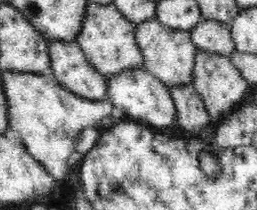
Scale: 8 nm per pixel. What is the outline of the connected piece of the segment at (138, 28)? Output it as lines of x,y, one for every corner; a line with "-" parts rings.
157,18
146,19
134,27
134,39
140,46
144,58
144,69
157,77
168,88
176,85
192,84
194,59
196,59
196,44
192,42
190,31
170,29
162,25

